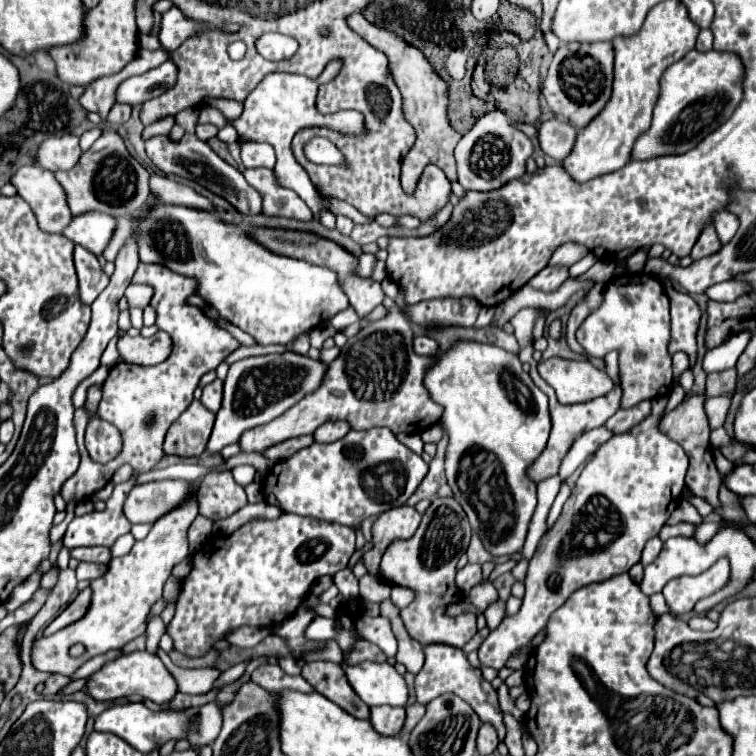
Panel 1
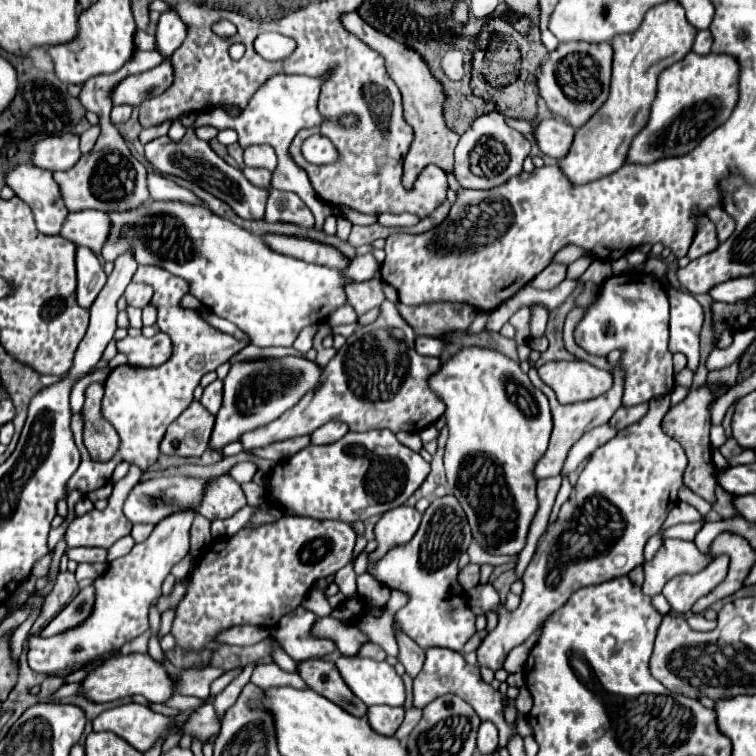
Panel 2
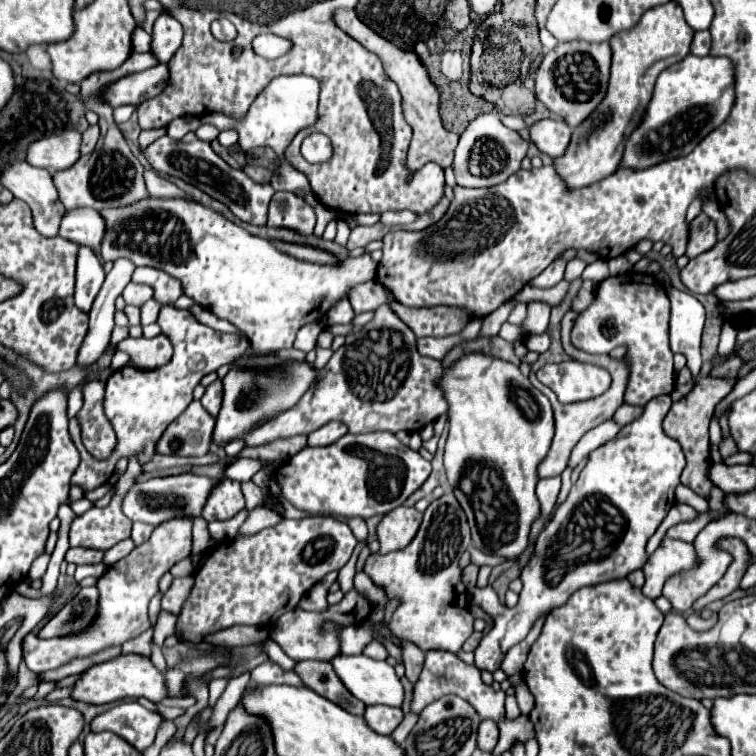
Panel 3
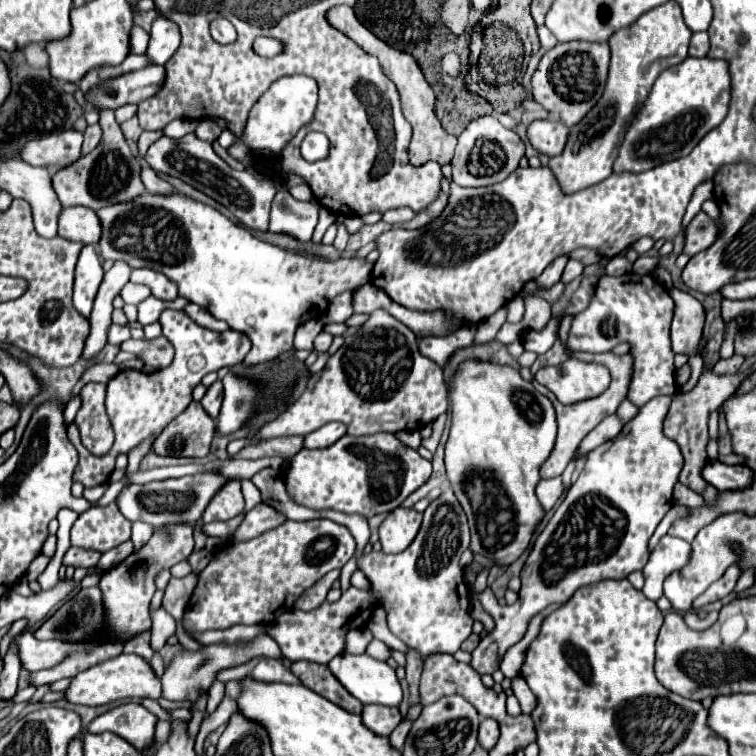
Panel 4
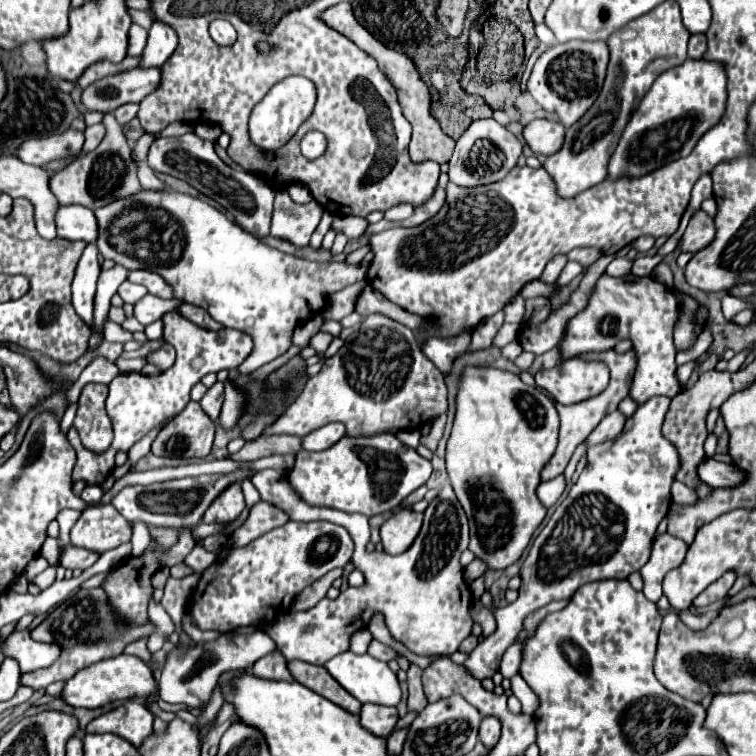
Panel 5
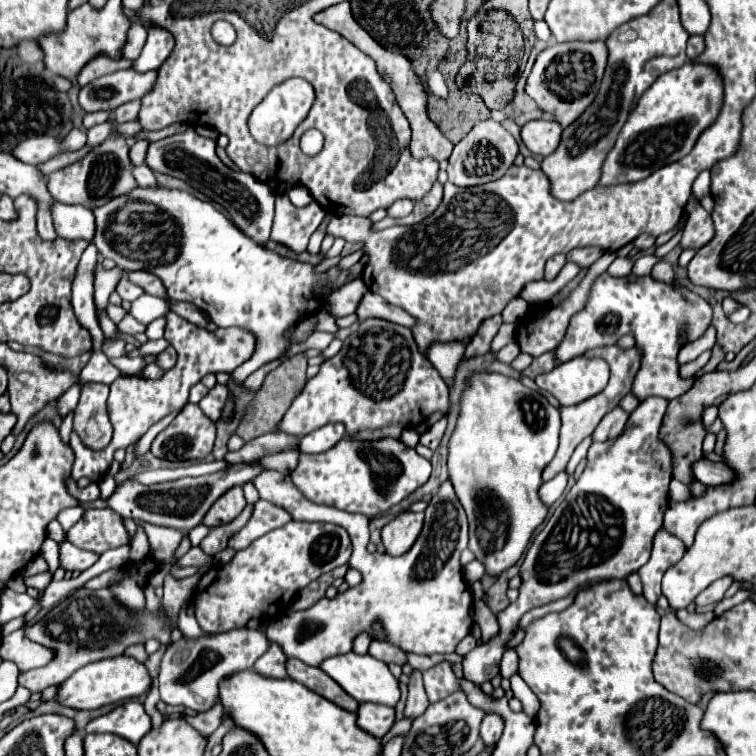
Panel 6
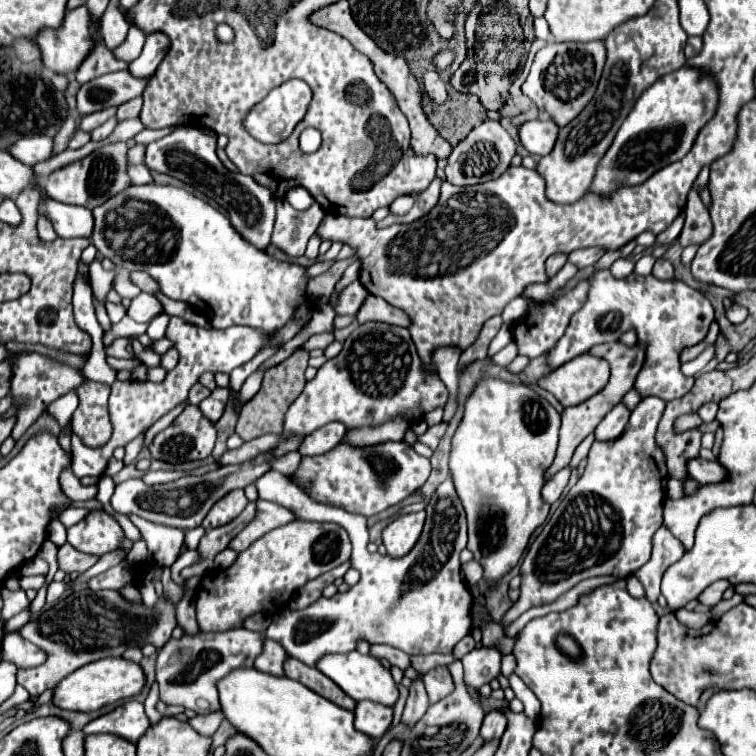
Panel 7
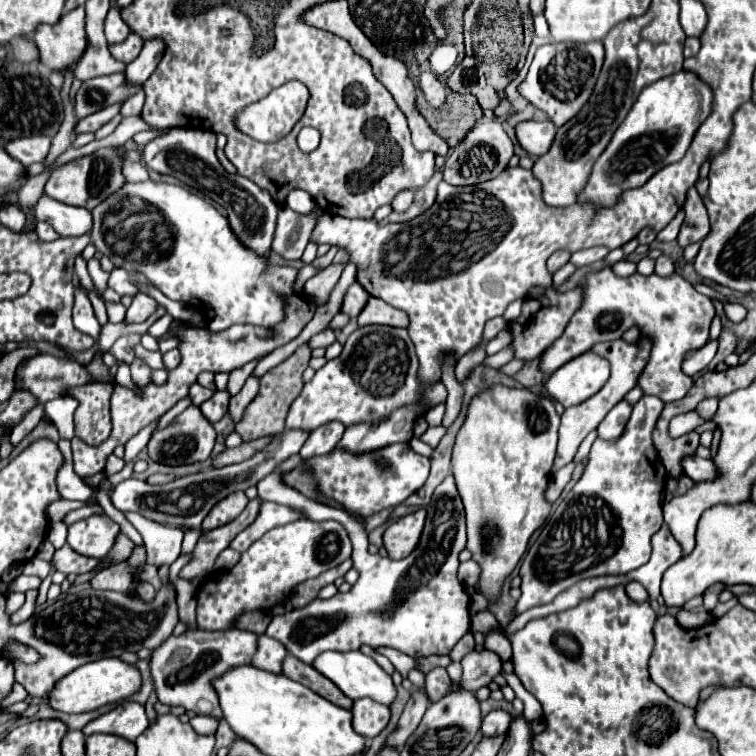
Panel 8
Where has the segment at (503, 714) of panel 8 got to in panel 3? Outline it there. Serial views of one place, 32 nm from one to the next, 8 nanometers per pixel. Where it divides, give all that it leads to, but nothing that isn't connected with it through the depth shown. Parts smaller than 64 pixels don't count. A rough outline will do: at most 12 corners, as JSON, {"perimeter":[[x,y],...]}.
{"perimeter":[[482,720],[478,748],[492,752],[498,742],[498,728],[492,720]]}

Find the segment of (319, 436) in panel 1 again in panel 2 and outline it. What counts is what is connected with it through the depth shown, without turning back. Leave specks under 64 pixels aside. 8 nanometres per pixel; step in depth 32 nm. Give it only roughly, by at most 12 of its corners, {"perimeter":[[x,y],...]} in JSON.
{"perimeter":[[328,422],[310,434],[312,444],[332,444],[346,432],[346,424]]}

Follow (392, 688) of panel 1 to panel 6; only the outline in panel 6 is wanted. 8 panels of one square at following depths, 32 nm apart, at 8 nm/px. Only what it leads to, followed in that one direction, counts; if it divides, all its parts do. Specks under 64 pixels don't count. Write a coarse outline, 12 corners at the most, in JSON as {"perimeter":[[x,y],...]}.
{"perimeter":[[338,654],[320,668],[354,700],[396,706],[400,688],[370,654]]}

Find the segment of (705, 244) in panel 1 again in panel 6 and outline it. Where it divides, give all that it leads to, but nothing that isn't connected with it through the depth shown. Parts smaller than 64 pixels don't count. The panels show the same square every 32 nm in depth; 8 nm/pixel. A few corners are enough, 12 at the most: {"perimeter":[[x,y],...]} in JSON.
{"perimeter":[[694,196],[686,206],[682,248],[702,248],[714,236],[712,218]]}

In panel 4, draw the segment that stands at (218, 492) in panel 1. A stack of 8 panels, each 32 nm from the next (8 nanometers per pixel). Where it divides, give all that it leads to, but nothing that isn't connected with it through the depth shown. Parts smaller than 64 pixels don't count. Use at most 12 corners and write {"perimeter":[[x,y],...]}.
{"perimeter":[[230,480],[208,504],[202,520],[230,520],[244,512],[240,482]]}

